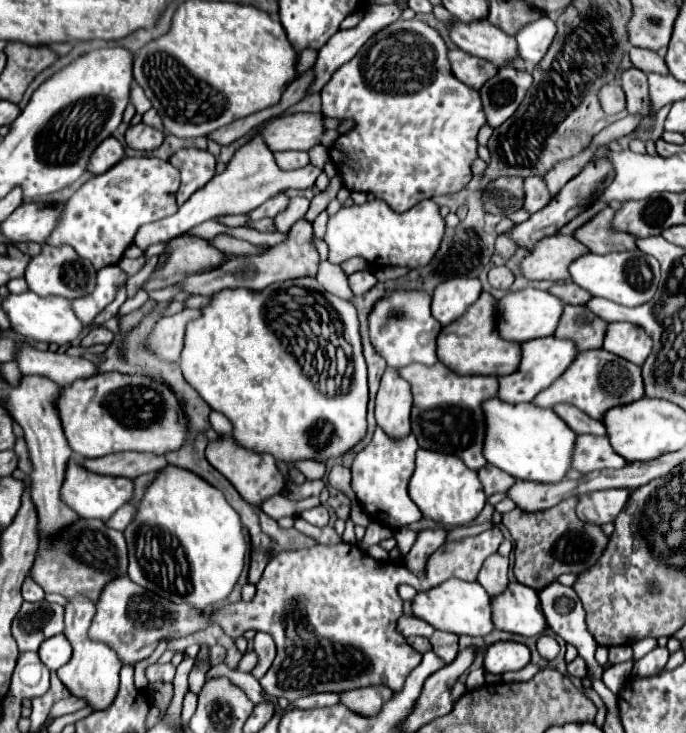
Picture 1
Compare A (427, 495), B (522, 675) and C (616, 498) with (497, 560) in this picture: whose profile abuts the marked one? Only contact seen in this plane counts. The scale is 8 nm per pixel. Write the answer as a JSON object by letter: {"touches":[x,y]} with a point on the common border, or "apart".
{"A":"apart","B":"apart","C":"apart"}

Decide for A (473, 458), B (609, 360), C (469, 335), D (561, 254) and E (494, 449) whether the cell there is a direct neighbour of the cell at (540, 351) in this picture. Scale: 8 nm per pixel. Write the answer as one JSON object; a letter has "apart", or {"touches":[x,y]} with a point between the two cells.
{"A":{"touches":[498,387]},"B":{"touches":[557,379]},"C":{"touches":[518,364]},"D":"apart","E":{"touches":[512,402]}}

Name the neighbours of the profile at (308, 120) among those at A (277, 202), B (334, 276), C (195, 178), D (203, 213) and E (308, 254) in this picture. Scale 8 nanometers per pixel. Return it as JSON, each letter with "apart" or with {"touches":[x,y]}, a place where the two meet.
{"A":"apart","B":"apart","C":"apart","D":{"touches":[265,143]},"E":"apart"}

